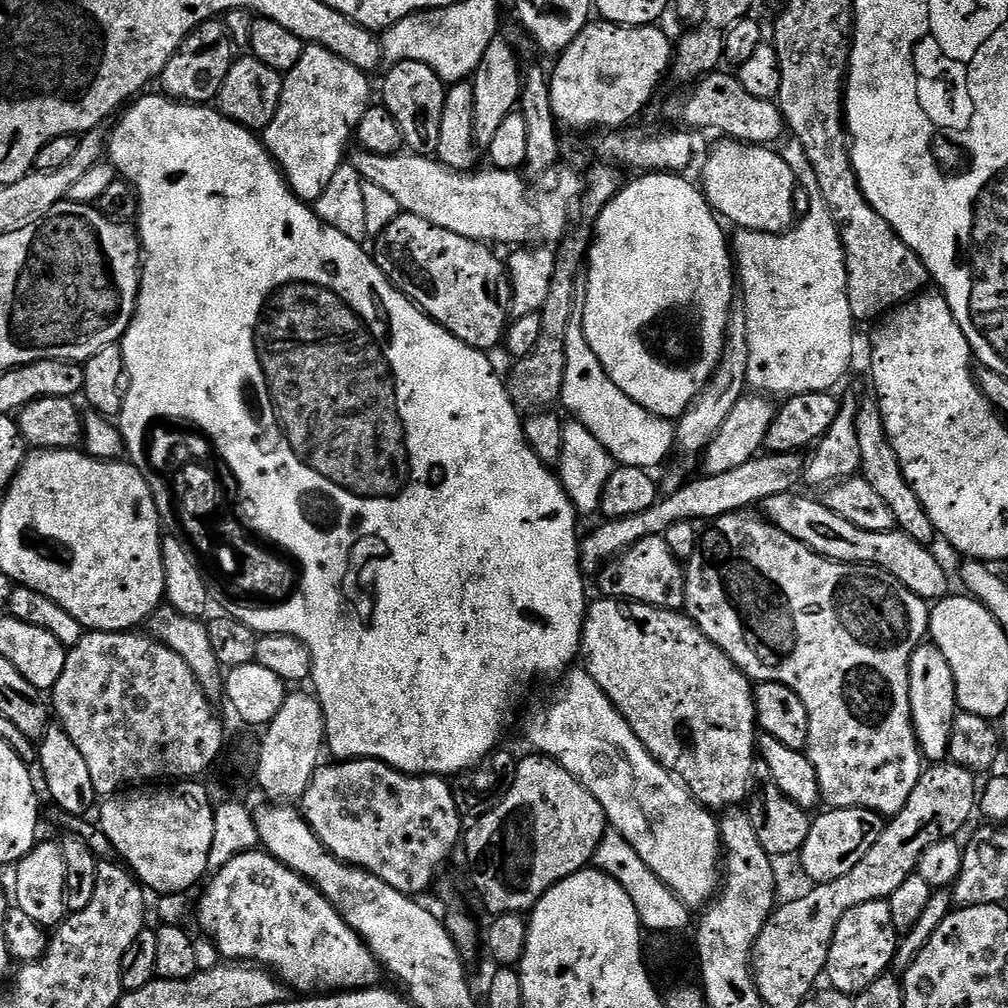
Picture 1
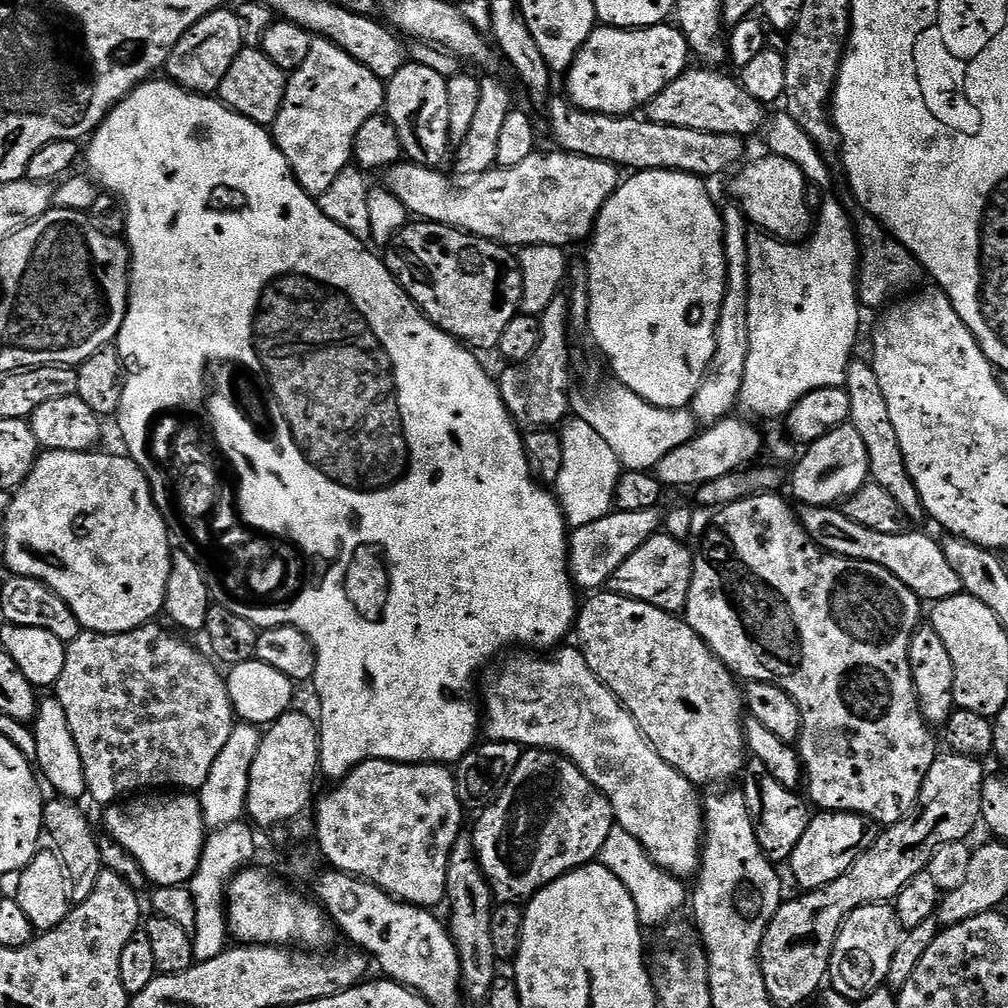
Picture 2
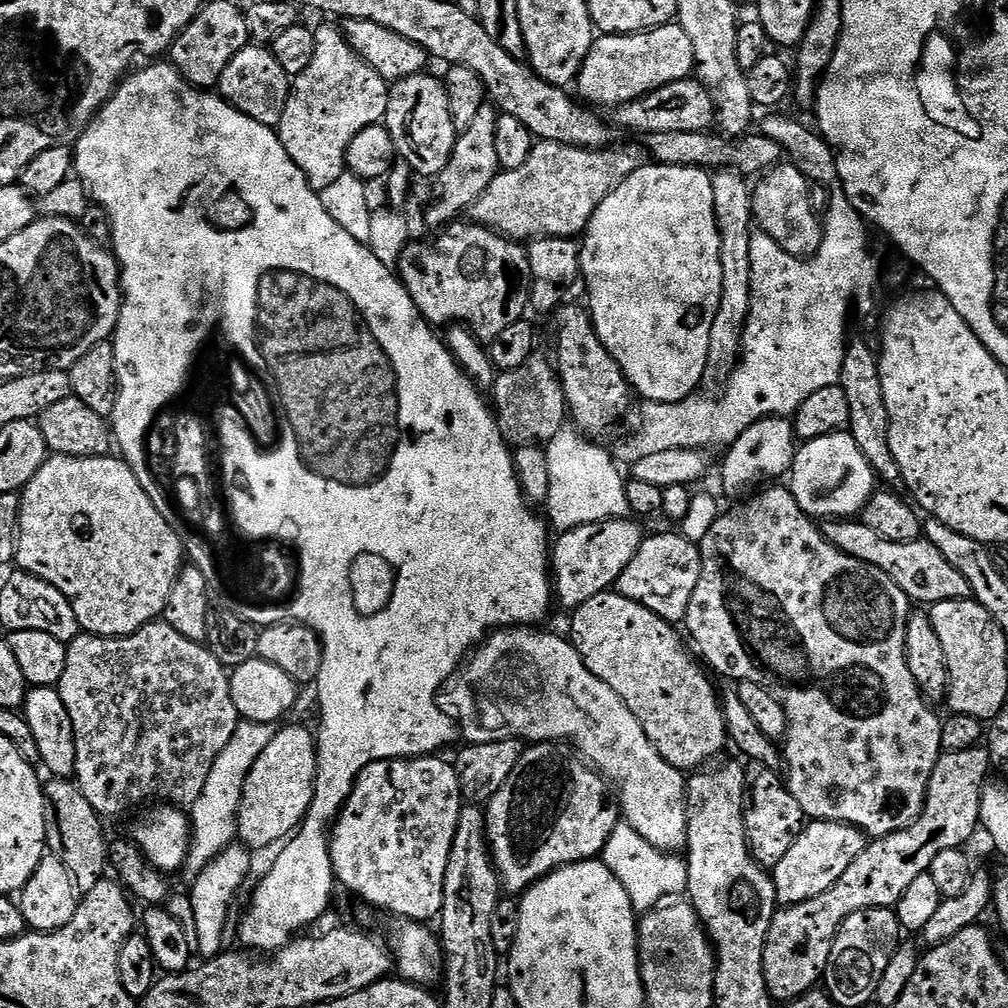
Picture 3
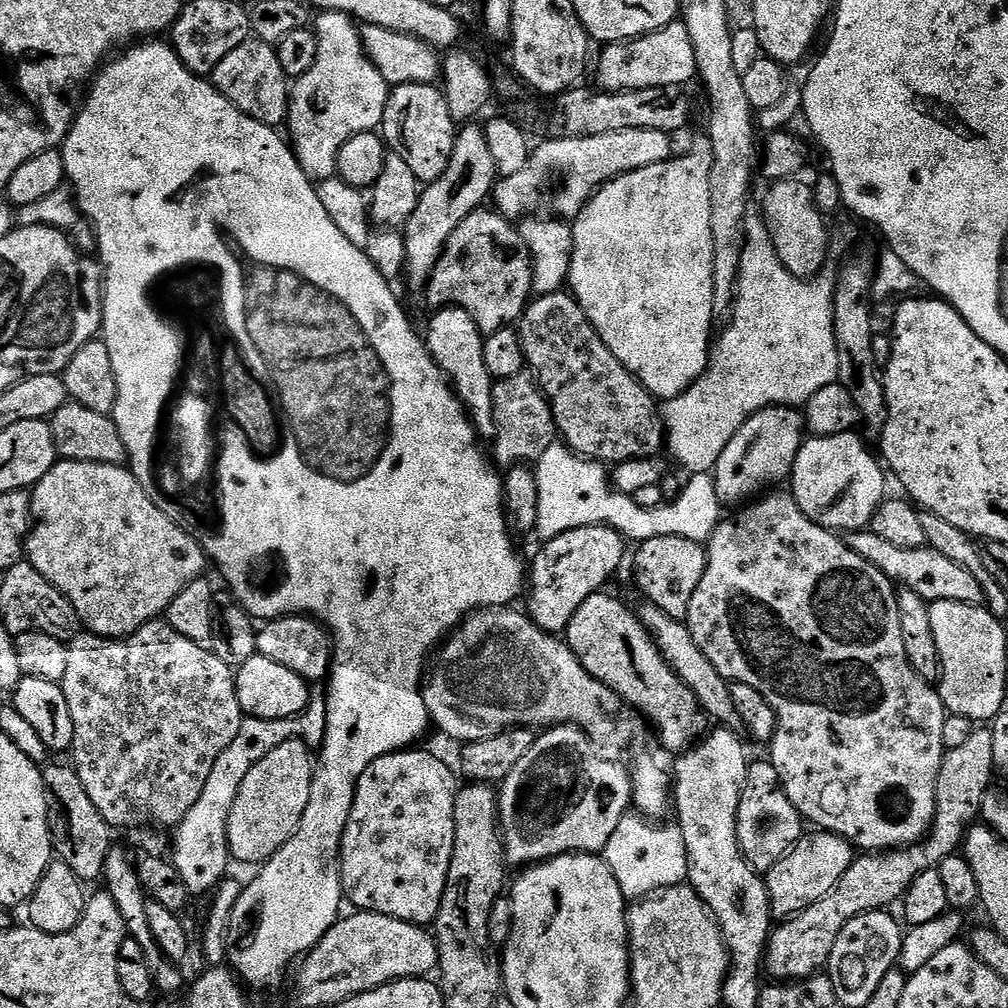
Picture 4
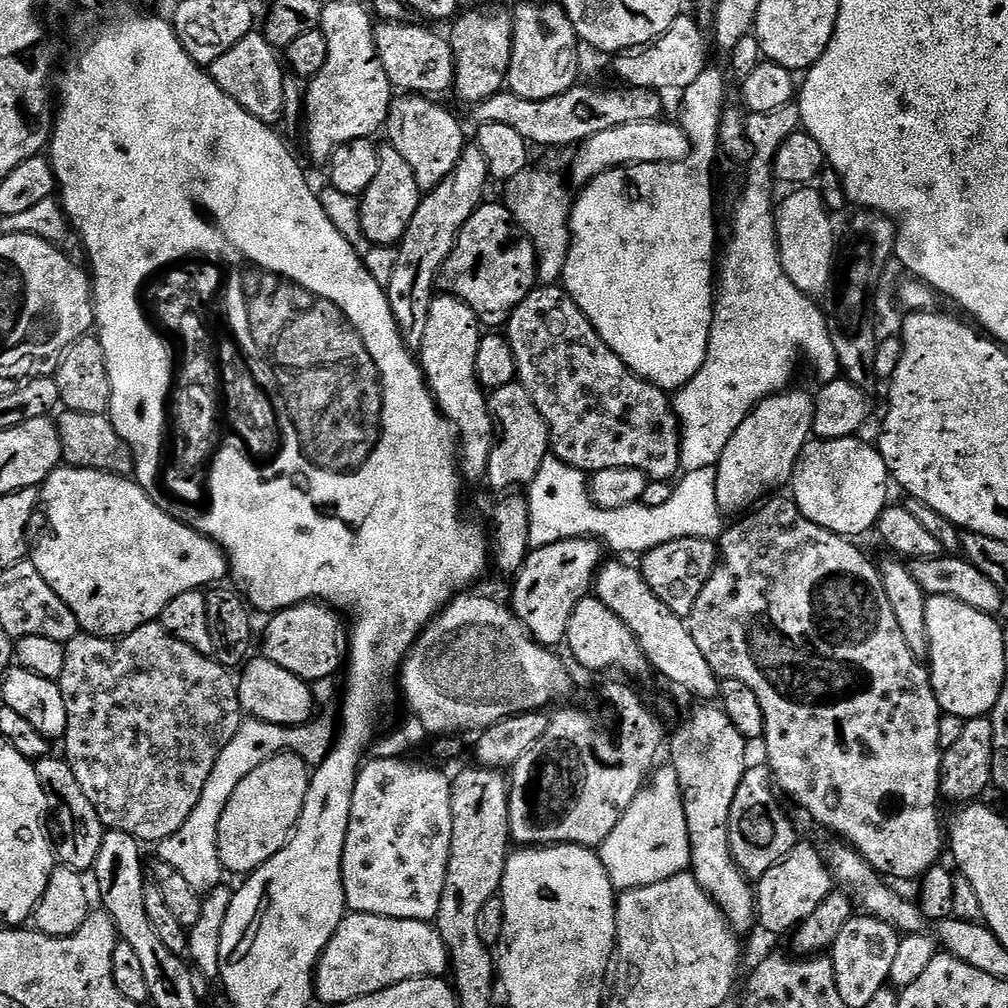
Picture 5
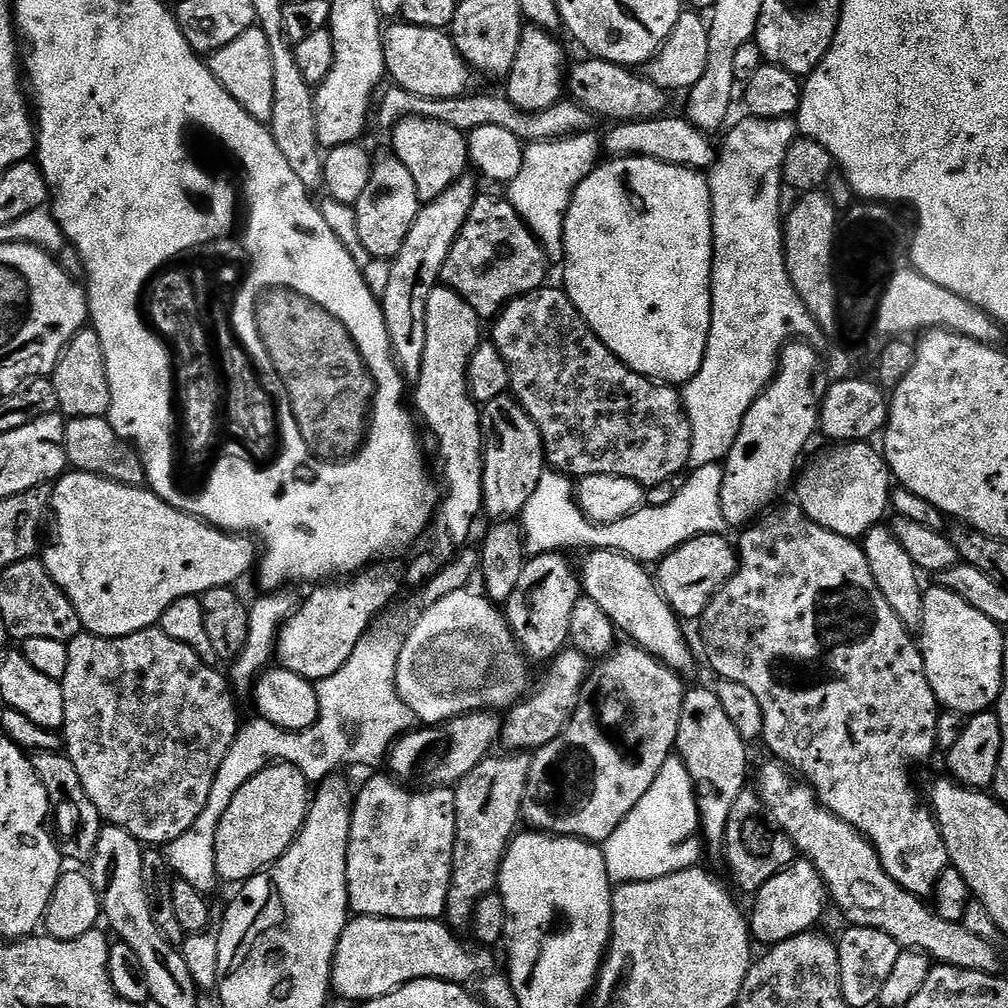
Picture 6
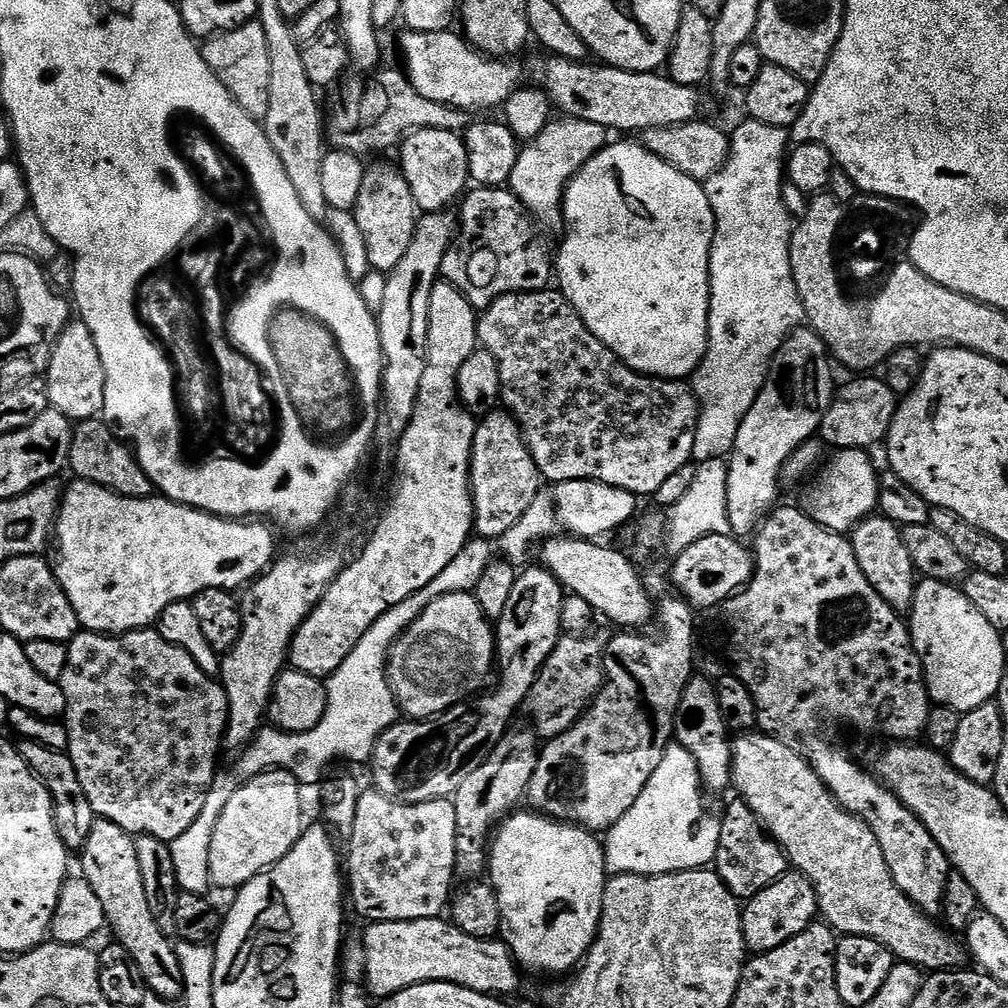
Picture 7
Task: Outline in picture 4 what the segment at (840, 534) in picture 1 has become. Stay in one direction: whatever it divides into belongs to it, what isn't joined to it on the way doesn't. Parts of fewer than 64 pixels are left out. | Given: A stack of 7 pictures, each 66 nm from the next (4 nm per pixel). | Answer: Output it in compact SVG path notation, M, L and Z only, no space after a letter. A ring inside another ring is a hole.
M871 530L849 531L846 543L850 550L854 550L854 554L858 554L858 558L866 558L866 562L882 570L882 574L889 576L897 585L914 590L914 594L926 601L949 600L978 605L985 603L984 591L982 586L978 586L978 578L974 578L970 570L962 570L958 562L938 554L938 550L927 546L918 550L902 550L891 542L886 542L886 538L878 538L878 534Z

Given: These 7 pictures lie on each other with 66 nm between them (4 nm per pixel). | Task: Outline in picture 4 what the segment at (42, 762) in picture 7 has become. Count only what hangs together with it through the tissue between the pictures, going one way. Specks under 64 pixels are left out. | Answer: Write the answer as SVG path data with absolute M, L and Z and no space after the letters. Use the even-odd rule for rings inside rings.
M52 762L43 769L44 788L48 792L48 831L52 834L52 847L55 855L64 860L70 870L74 870L80 881L99 881L104 874L108 851L114 847L114 829L106 823L102 814L98 814L98 806L90 802L90 794L86 794L86 786L82 786L82 778L78 778L75 767L65 764Z

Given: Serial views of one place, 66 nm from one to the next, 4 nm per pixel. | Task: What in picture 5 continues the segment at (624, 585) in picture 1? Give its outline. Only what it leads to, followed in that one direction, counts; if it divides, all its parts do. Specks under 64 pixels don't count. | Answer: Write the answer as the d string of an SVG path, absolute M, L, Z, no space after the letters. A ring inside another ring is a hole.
M691 536L674 542L666 542L656 546L654 550L643 553L642 562L639 561L640 573L646 578L646 586L674 610L674 614L685 618L691 617L694 604L712 577L718 563L718 544L716 540L699 540Z

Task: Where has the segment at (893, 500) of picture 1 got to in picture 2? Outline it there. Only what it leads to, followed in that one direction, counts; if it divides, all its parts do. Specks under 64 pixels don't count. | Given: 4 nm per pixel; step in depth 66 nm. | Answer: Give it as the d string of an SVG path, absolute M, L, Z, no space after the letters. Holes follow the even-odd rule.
M853 359L848 365L848 373L842 387L850 398L848 419L866 448L871 483L882 486L882 490L886 490L894 498L905 521L925 519L926 513L922 498L918 494L918 486L914 486L910 470L906 470L906 462L898 446L898 436L894 434L894 426L890 422L890 410L886 410L886 398L882 398L882 386L878 386L878 374L874 374L871 363L867 359Z

